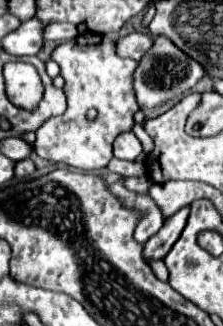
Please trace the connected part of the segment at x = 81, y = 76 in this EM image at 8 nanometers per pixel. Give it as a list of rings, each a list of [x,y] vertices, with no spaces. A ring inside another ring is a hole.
[[[83,33],[71,41],[57,45],[51,59],[61,67],[61,77],[65,79],[67,111],[47,119],[35,133],[35,153],[53,163],[65,163],[81,171],[97,171],[107,167],[111,161],[111,145],[115,137],[123,131],[131,131],[133,115],[139,111],[135,101],[131,73],[137,61],[121,59],[115,55],[115,43],[107,35]],[[97,109],[97,117],[87,121],[87,111]]]

